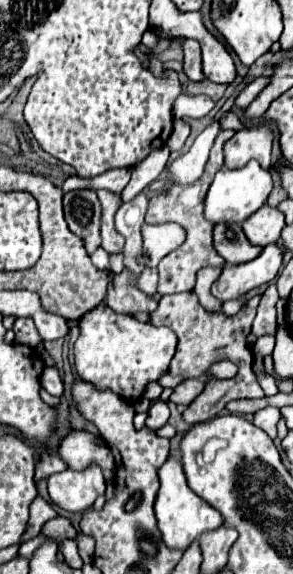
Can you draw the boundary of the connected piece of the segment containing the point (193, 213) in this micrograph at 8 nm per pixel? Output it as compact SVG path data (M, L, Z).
M226 130L220 132L212 150L210 150L210 158L206 162L206 170L202 174L200 180L196 180L192 186L172 186L166 192L154 196L150 200L149 209L145 217L147 224L164 224L164 222L176 222L186 230L186 240L180 248L176 248L174 252L166 254L160 260L160 286L158 292L160 294L176 294L176 292L186 292L192 290L194 280L196 280L196 272L204 266L214 266L214 268L224 268L224 258L220 258L220 254L216 254L214 246L212 246L212 228L214 224L208 222L202 214L204 208L204 196L214 180L214 174L222 168L222 146L228 138L232 138L236 132L234 130Z

